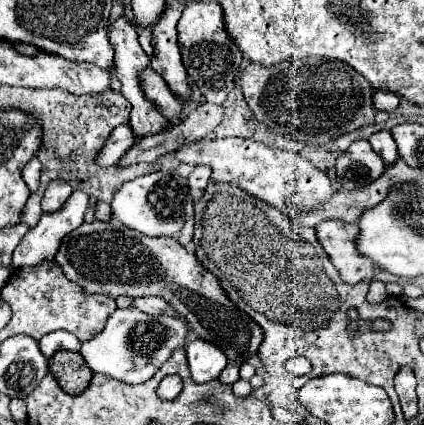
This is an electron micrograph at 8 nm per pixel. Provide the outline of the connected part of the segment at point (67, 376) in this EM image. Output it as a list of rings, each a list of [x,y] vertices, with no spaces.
[[[58,351],[50,357],[50,373],[56,377],[60,387],[72,395],[82,393],[90,379],[92,379],[92,369],[86,365],[84,357],[74,351]]]

